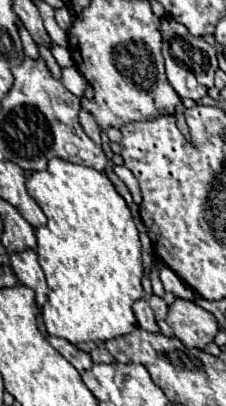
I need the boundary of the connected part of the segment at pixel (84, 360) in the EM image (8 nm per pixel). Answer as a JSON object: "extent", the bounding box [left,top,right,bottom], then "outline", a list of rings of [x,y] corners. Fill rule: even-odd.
{"extent":[49,337,91,371],"outline":[[[49,337],[49,341],[55,341],[51,343],[77,371],[85,371],[85,369],[91,369],[91,355],[85,353],[85,351],[79,351],[75,345],[67,343],[65,339],[55,339],[55,337]]]}

